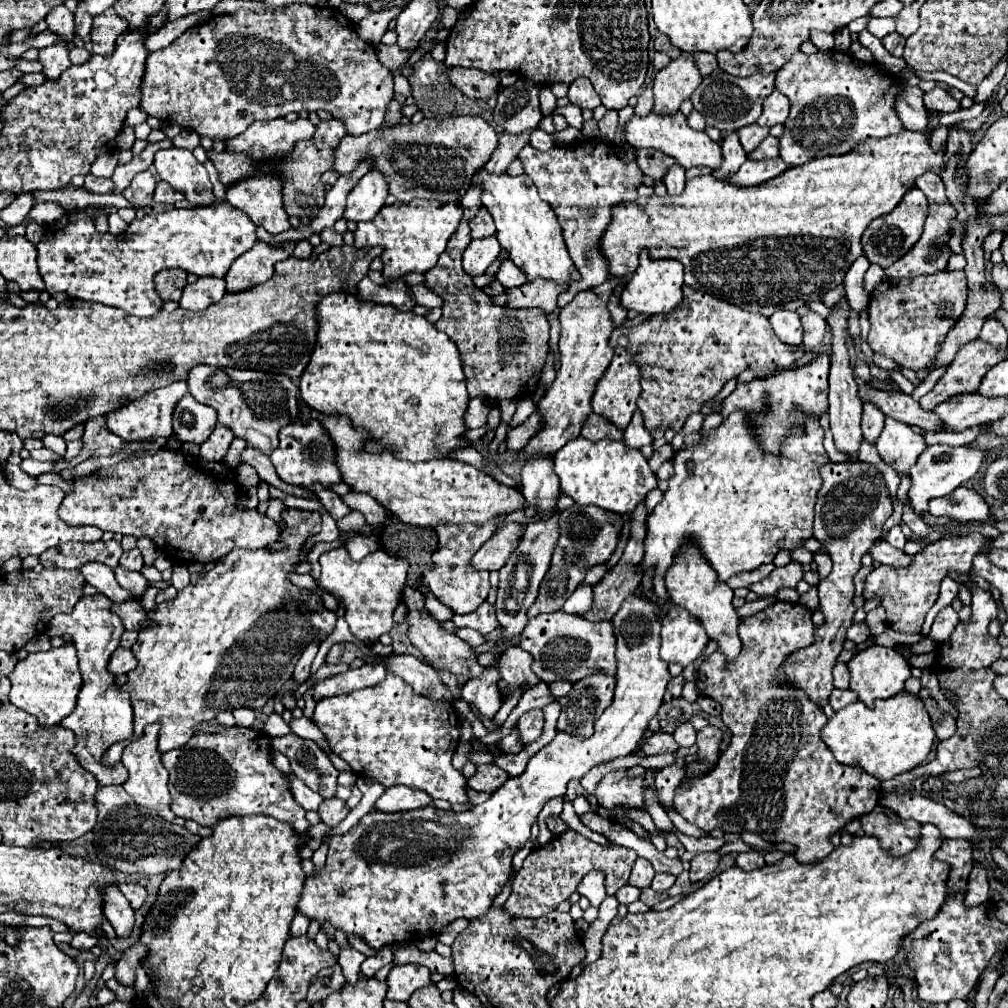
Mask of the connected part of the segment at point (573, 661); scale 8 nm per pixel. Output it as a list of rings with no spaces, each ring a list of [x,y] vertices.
[[[564,611],[542,613],[526,623],[518,645],[534,657],[532,671],[536,671],[538,679],[544,683],[552,683],[556,679],[566,679],[576,683],[592,675],[594,671],[616,675],[616,657],[614,657],[616,639],[612,635],[610,621],[592,623],[580,619],[580,615],[568,615]]]

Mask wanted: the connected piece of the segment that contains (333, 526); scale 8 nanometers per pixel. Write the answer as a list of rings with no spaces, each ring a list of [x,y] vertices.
[[[321,507],[319,510],[320,514],[322,515],[322,524],[321,524],[321,531],[319,534],[310,537],[307,540],[306,546],[308,550],[308,554],[310,553],[312,547],[318,541],[334,541],[339,537],[339,530],[337,528],[336,520],[334,520],[331,515]]]

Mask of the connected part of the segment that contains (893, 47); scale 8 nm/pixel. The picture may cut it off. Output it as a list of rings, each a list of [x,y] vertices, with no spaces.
[[[890,33],[886,39],[882,39],[884,49],[886,49],[890,55],[894,55],[894,57],[902,57],[902,53],[904,53],[904,43],[906,43],[906,39],[902,39],[898,33]]]

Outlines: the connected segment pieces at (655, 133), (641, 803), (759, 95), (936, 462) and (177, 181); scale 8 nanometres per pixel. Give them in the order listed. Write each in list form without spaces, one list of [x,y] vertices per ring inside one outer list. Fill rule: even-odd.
[[[680,111],[674,115],[654,115],[654,113],[646,117],[634,115],[624,123],[624,139],[634,149],[656,149],[668,157],[674,157],[684,169],[690,169],[696,165],[706,165],[712,169],[722,159],[720,145],[712,141],[704,131],[694,131],[692,127],[688,127],[686,117]]]
[[[624,769],[606,773],[596,791],[594,797],[600,807],[612,811],[616,807],[624,809],[646,809],[646,799],[644,799],[644,789],[656,789],[654,779],[656,779],[656,769],[648,769],[644,775],[638,777],[628,777]]]
[[[720,71],[720,79],[716,75],[704,77],[704,81],[692,93],[690,99],[694,103],[694,109],[704,115],[706,125],[720,129],[722,133],[732,133],[732,131],[738,131],[740,127],[746,127],[758,121],[764,99],[774,91],[774,79],[776,79],[776,73],[756,73],[750,77],[734,77]],[[718,101],[720,101],[720,107],[714,107]]]
[[[932,445],[926,447],[916,465],[910,469],[910,479],[912,485],[908,489],[908,503],[914,509],[916,515],[924,515],[928,511],[928,501],[934,497],[944,497],[948,493],[952,493],[954,489],[958,489],[964,481],[972,479],[976,475],[976,471],[980,469],[984,461],[984,453],[980,449],[972,449],[970,445],[962,445],[962,447],[952,447],[948,451],[944,451],[944,445]]]
[[[171,147],[154,155],[154,167],[162,181],[186,195],[194,205],[210,205],[214,199],[208,171],[196,161],[192,151]]]

